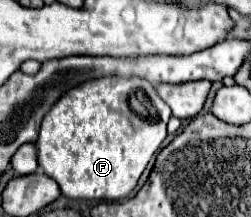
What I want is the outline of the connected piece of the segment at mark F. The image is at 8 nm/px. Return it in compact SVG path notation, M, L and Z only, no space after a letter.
M104 76L88 80L62 96L44 116L38 136L38 164L54 178L66 198L74 200L124 200L136 188L138 178L148 166L154 152L166 138L170 108L158 98L154 86L142 78Z

